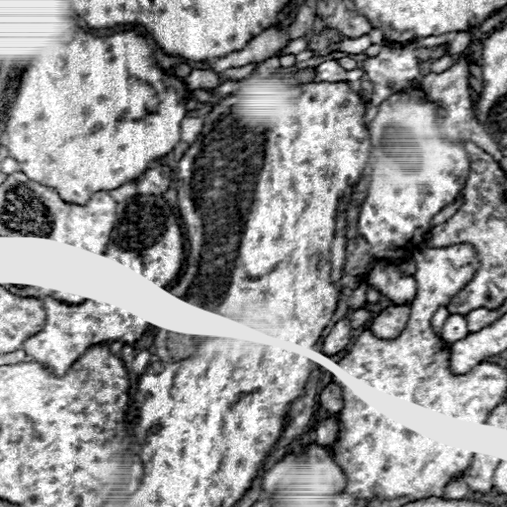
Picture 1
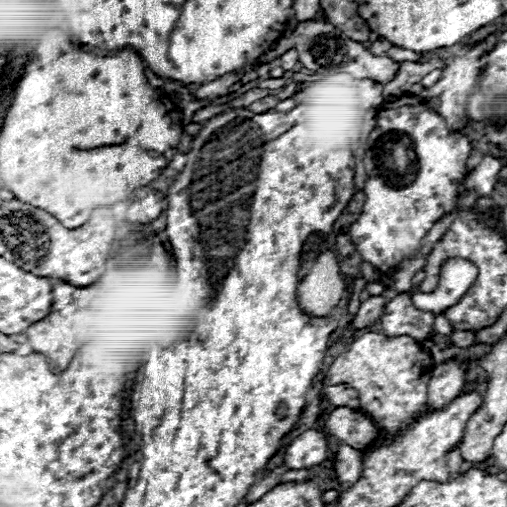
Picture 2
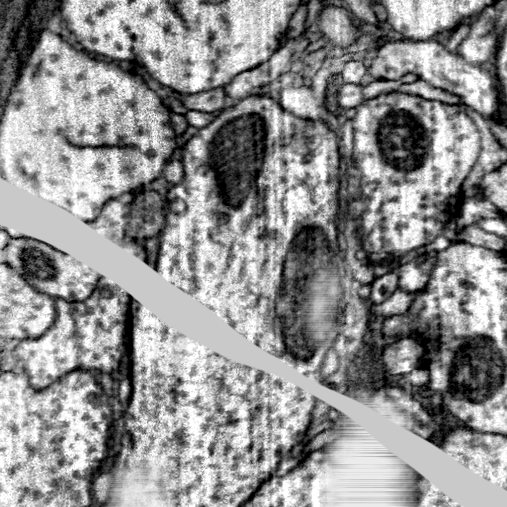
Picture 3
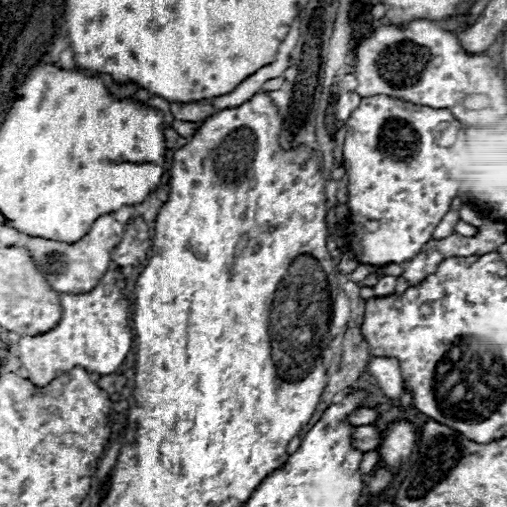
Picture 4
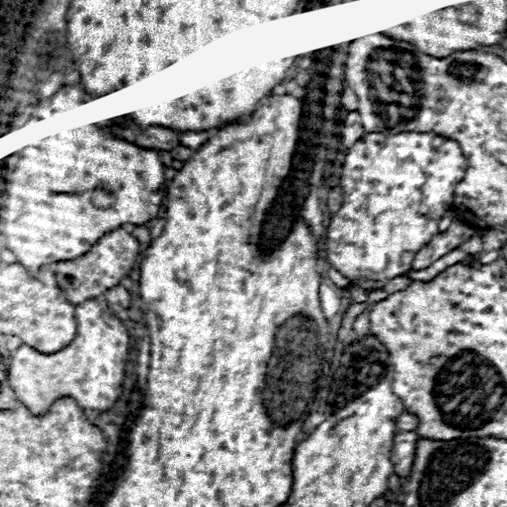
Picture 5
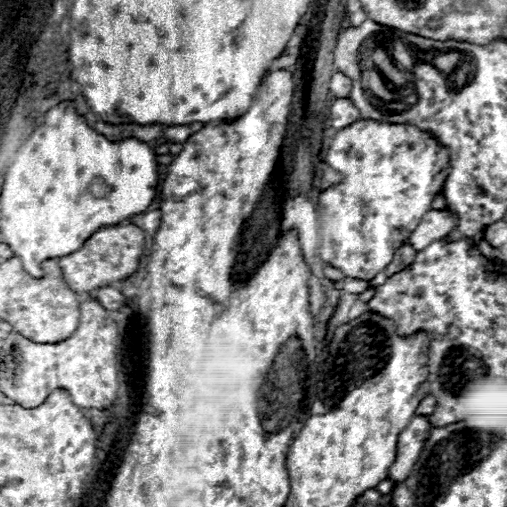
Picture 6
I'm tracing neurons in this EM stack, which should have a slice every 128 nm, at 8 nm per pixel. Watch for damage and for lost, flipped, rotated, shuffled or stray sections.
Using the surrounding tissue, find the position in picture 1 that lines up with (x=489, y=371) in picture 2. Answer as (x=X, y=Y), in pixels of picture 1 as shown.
(x=492, y=362)

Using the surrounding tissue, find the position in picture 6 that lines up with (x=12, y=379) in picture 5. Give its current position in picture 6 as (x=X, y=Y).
(x=9, y=368)

